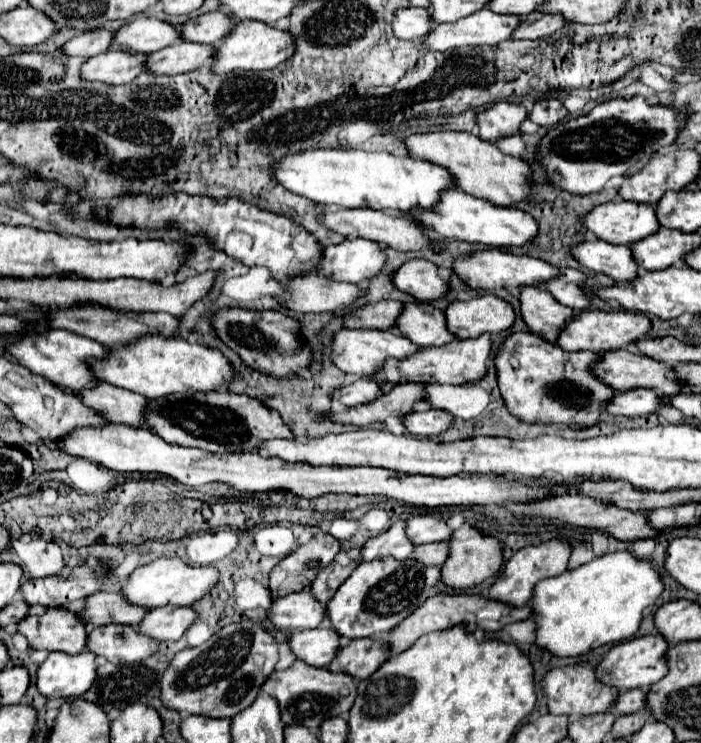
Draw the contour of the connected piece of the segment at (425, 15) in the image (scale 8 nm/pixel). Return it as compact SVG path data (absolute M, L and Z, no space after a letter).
M403 7L395 11L391 29L397 39L409 39L417 41L427 33L431 25L431 15L427 9L415 9L415 7Z

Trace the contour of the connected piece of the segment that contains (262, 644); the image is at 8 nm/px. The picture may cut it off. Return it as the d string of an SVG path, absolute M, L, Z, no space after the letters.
M251 621L225 625L207 643L175 653L159 681L161 703L179 713L231 719L255 701L259 685L271 675L277 661L277 641L261 625L251 625Z

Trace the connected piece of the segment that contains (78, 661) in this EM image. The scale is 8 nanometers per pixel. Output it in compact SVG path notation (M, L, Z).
M83 651L79 655L49 653L37 669L35 685L47 699L81 697L95 681L95 655Z

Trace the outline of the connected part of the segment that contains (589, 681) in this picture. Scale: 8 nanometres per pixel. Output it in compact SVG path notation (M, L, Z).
M591 663L547 671L547 675L541 679L541 691L547 699L549 713L567 715L567 717L605 713L611 709L611 701L617 697L617 689L607 689L605 685L599 685L599 681L595 681L595 667Z

